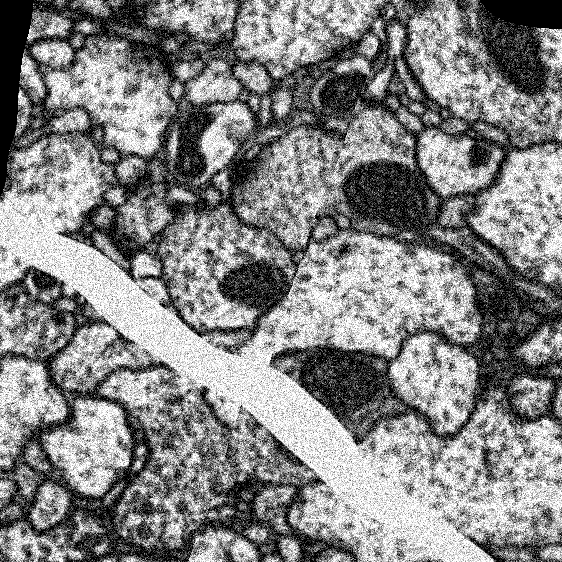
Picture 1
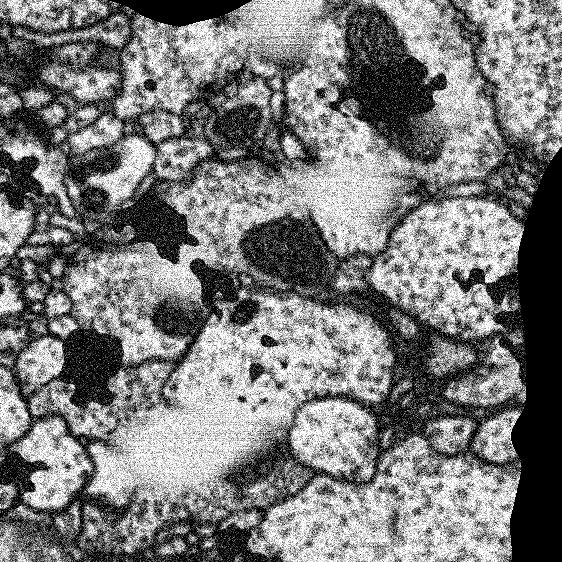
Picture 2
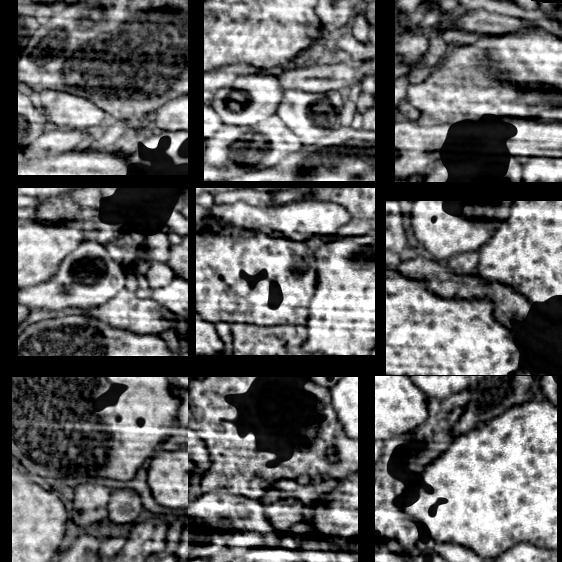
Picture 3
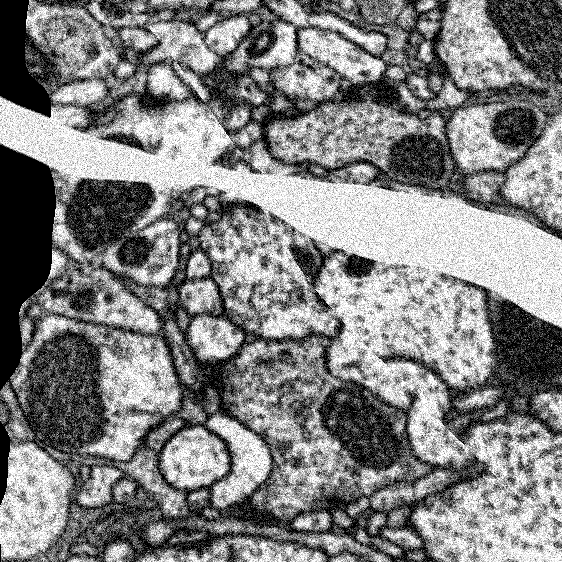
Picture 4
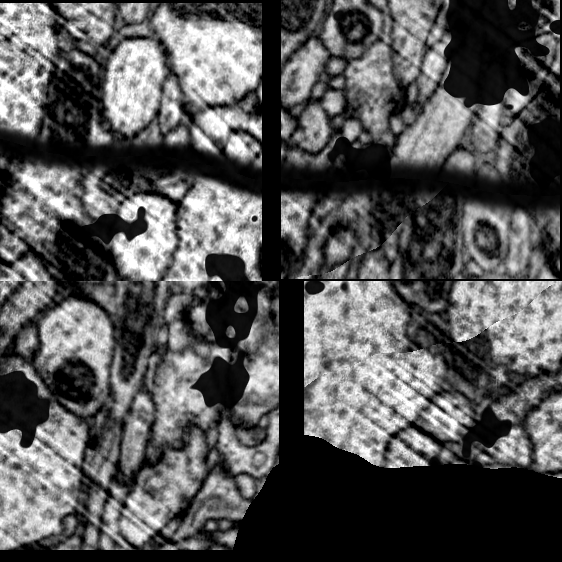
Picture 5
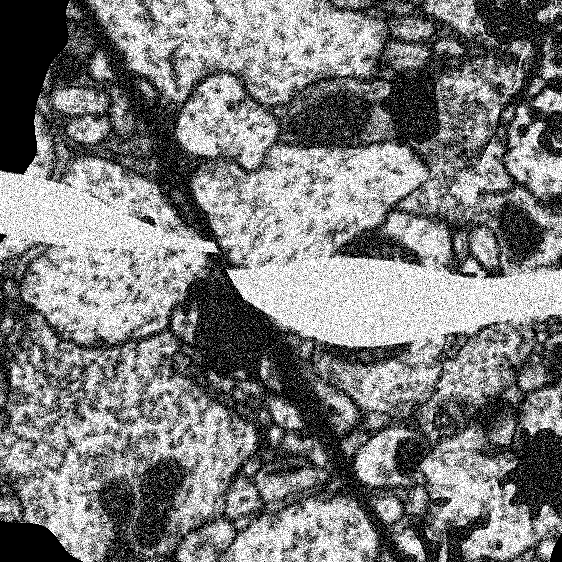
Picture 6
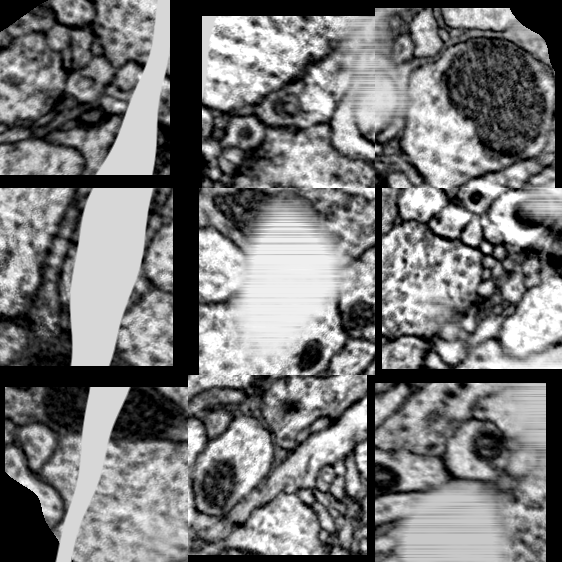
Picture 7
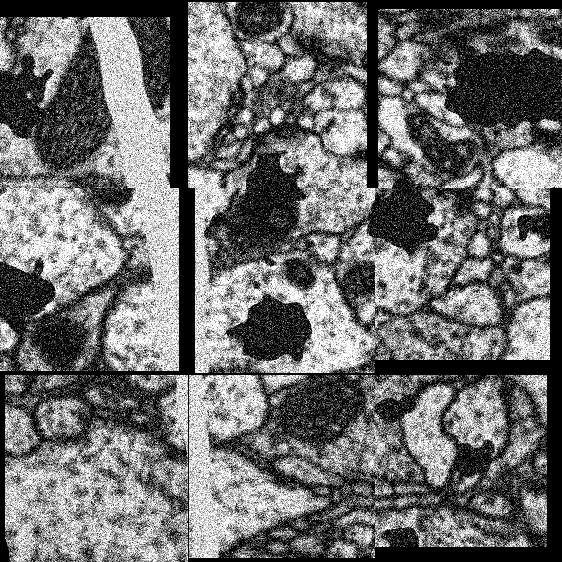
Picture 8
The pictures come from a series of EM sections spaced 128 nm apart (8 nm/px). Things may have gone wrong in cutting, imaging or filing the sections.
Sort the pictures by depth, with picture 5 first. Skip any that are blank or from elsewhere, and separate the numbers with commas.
5, 3, 7, 4, 8, 2, 1, 6

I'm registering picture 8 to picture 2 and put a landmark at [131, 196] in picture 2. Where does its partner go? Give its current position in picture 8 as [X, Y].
[411, 166]

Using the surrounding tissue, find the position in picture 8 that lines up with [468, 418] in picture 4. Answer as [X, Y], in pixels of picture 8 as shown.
[149, 426]

